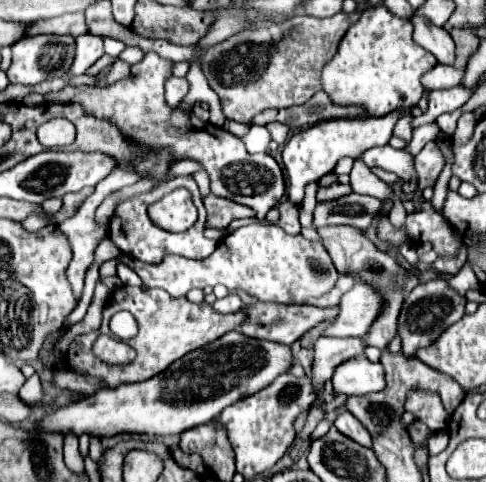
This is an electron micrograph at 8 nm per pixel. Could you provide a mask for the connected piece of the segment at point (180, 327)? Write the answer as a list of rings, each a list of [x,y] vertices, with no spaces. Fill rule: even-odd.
[[[122,286],[112,292],[112,296],[104,308],[104,318],[102,318],[100,330],[76,336],[76,340],[72,342],[72,346],[66,354],[66,364],[70,370],[78,370],[82,374],[92,374],[92,376],[102,376],[108,388],[128,384],[128,382],[142,382],[142,380],[156,376],[158,372],[164,372],[174,360],[182,358],[184,354],[192,352],[196,348],[202,348],[206,344],[218,340],[226,332],[242,326],[246,320],[248,320],[246,308],[242,308],[234,314],[220,314],[206,302],[192,304],[186,298],[172,298],[166,290],[160,290],[160,288]],[[118,310],[128,310],[138,322],[138,334],[132,340],[128,340],[128,346],[136,350],[136,358],[128,364],[100,362],[100,358],[92,352],[92,344],[98,340],[100,334],[114,336],[108,328],[108,320]]]

